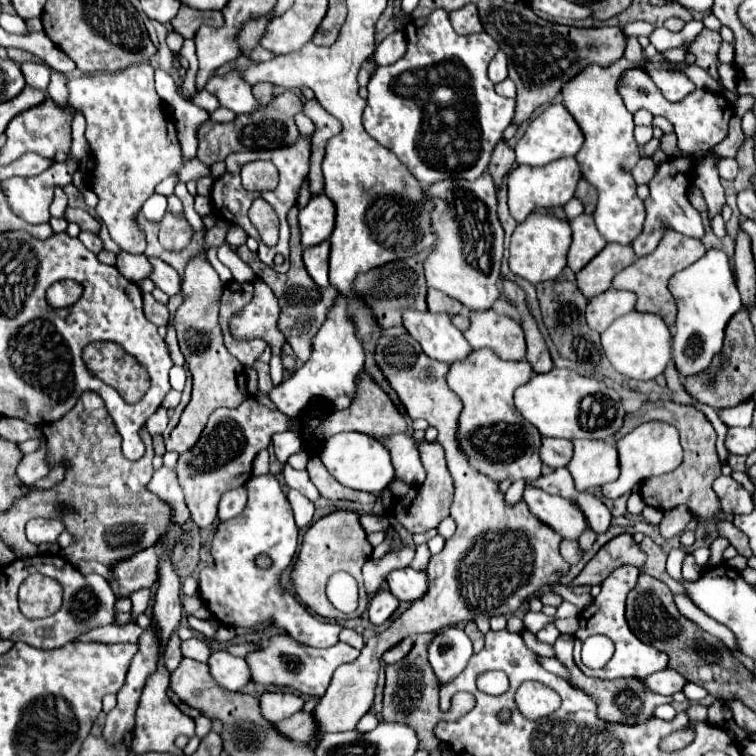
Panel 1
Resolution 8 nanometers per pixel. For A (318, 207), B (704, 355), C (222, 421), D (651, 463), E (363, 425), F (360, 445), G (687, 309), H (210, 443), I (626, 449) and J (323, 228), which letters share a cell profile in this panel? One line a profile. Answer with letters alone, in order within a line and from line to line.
A J
B G
C H
D I
E
F

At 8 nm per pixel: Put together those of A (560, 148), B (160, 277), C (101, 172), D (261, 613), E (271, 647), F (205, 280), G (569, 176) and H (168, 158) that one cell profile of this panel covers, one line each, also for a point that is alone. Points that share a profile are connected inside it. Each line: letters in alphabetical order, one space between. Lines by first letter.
A
B
C H
D
E
F
G

